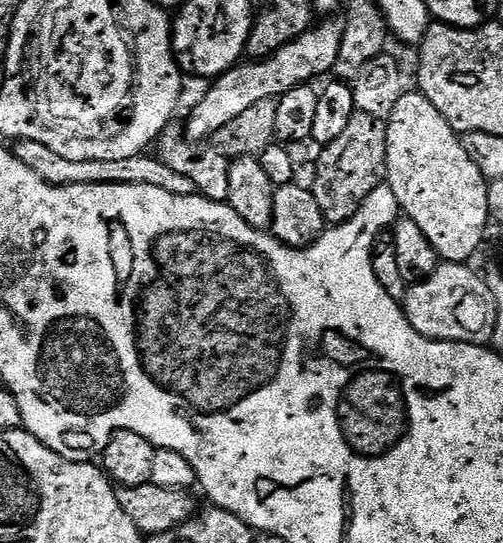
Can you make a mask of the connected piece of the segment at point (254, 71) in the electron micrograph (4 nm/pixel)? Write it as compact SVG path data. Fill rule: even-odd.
M330 17L327 23L319 22L305 31L296 41L284 45L275 55L257 61L242 61L231 71L226 71L209 84L202 95L202 100L190 111L190 120L185 120L184 135L187 139L206 141L215 135L228 121L240 117L251 105L265 99L278 99L288 89L296 89L309 84L317 75L333 72L338 63L341 38L344 37L345 25L338 17Z

